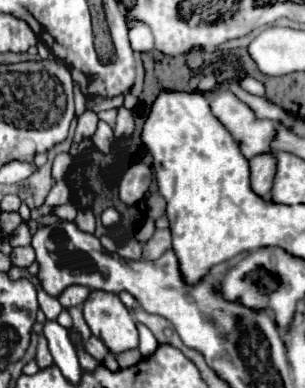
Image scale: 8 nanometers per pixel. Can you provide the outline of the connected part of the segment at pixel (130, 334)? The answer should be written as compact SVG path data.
M94 290L82 310L92 334L100 338L108 350L122 354L124 350L138 348L136 320L116 294Z

